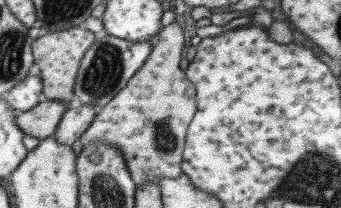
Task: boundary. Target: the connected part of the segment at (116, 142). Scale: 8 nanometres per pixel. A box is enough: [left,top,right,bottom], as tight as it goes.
[78,21,196,188]

